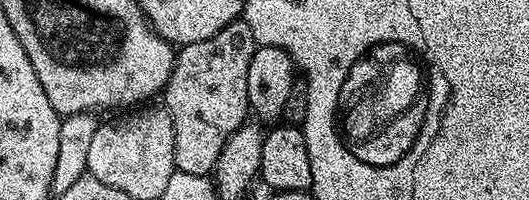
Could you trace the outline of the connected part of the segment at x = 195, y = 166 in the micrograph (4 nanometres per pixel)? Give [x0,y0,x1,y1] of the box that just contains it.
[161,18,256,176]

